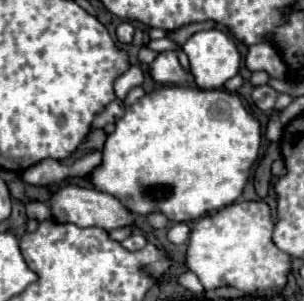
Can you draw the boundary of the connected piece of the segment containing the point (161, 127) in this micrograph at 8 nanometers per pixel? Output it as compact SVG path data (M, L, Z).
M159 86L155 88L153 92L145 94L143 98L139 98L133 106L127 106L125 110L125 116L117 120L117 128L115 132L111 132L105 140L105 146L103 146L103 160L99 166L95 166L91 170L91 174L87 176L87 180L93 184L93 188L97 188L99 192L107 192L111 196L115 196L117 200L121 200L133 214L143 214L143 216L149 216L149 214L155 214L155 212L161 212L165 214L171 222L191 222L191 220L197 220L201 218L203 214L207 212L213 212L213 210L219 210L223 206L229 206L233 204L247 180L249 180L249 174L251 174L251 166L253 162L257 160L257 152L259 152L259 144L261 144L261 128L259 128L259 122L243 108L241 100L227 92L227 90L199 90L199 88L193 88L193 86Z

